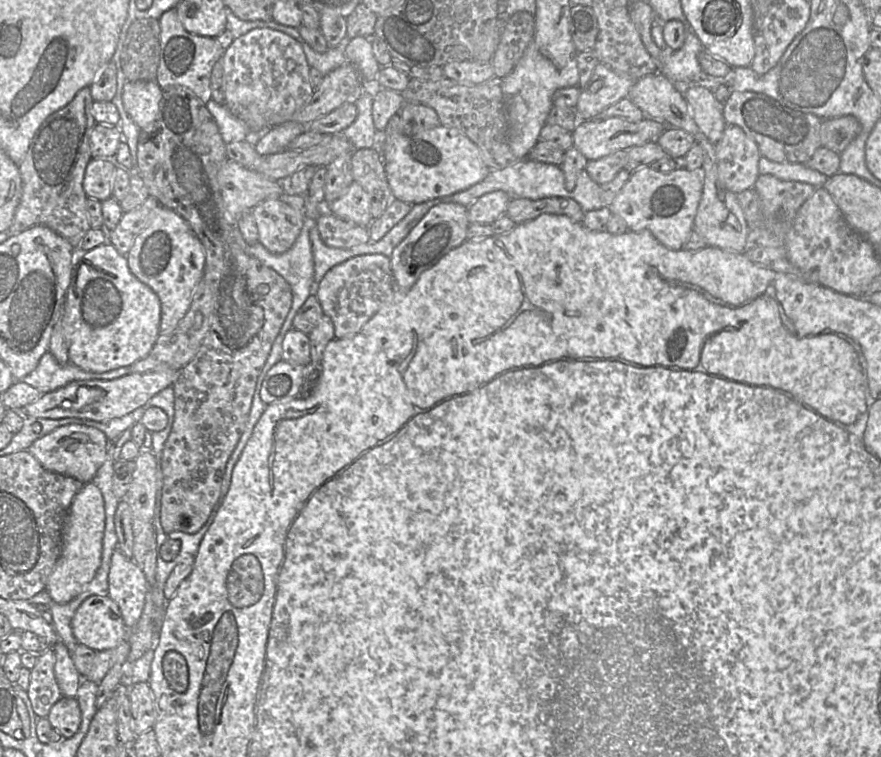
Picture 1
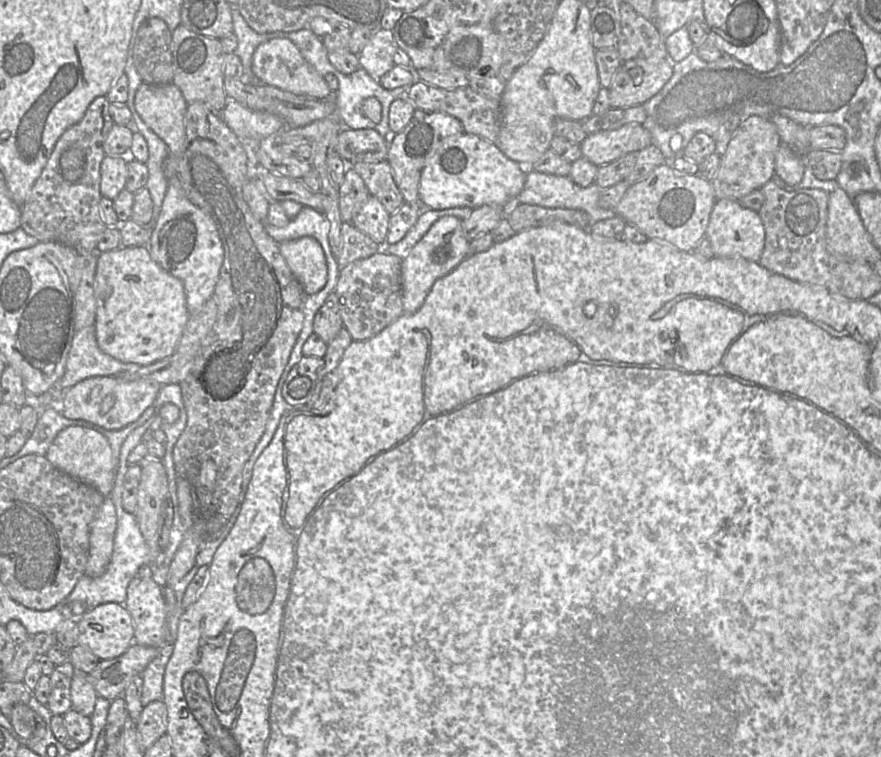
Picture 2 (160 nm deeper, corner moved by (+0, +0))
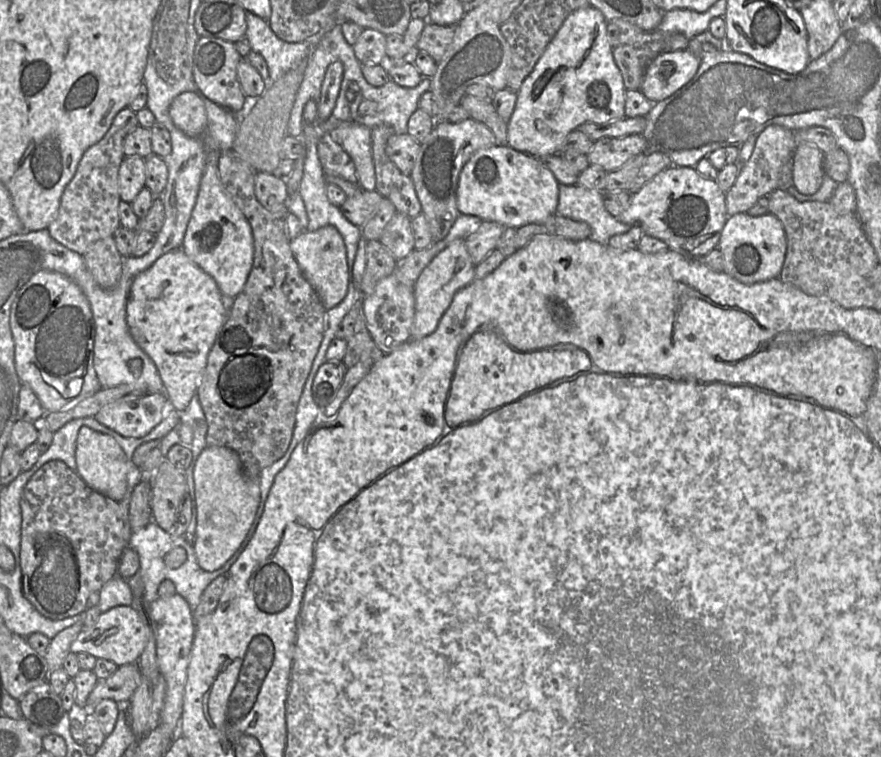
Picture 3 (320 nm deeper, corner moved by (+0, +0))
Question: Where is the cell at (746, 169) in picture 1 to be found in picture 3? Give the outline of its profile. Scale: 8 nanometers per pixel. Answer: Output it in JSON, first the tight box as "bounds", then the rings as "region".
{"bounds":[725,125,796,217],"region":[[[779,125],[766,127],[755,140],[750,158],[740,165],[739,174],[733,186],[725,193],[728,217],[747,212],[761,197],[769,196],[779,188],[779,179],[785,164],[791,161],[796,147],[794,132]]]}

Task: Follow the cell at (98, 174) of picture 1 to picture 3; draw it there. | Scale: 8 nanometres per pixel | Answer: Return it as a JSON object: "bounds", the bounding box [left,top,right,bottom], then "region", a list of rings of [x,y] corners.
{"bounds":[119,156,145,203],"region":[[[126,156],[119,168],[119,194],[122,201],[131,203],[145,187],[145,158]]]}

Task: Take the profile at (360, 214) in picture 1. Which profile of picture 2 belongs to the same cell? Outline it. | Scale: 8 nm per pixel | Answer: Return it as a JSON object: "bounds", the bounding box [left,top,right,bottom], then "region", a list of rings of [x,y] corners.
{"bounds":[351,196,391,244],"region":[[[371,196],[352,219],[351,224],[378,244],[386,244],[391,215],[379,200]]]}

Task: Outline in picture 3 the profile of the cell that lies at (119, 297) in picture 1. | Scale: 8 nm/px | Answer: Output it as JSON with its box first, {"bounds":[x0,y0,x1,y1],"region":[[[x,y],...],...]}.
{"bounds":[126,248,233,410],"region":[[[180,248],[172,250],[146,271],[135,277],[126,304],[126,321],[129,332],[138,346],[153,360],[165,386],[165,396],[174,409],[184,410],[201,382],[208,354],[217,334],[228,319],[233,298],[224,296],[215,280],[203,271]]]}

